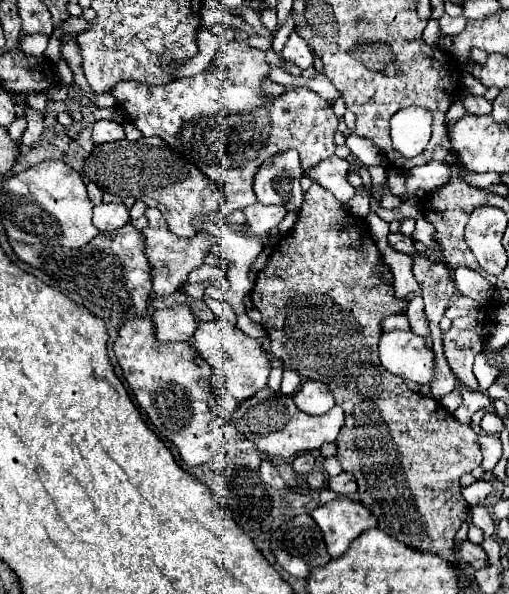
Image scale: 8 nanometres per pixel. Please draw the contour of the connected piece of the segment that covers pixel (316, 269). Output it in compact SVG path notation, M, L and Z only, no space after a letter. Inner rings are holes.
M313 183L305 195L295 227L273 249L265 269L259 271L251 301L263 315L261 325L267 329L271 341L269 353L279 359L285 369L327 383L335 403L345 411L345 425L335 441L335 457L343 471L355 477L361 503L377 517L377 527L411 549L439 555L459 567L455 533L469 511L461 495L459 479L481 465L481 447L477 433L469 425L459 423L439 401L411 391L403 379L381 367L377 355L381 321L387 315L401 313L401 309L407 307L407 299L395 299L393 287L381 283L375 275L375 265L379 263L381 254L371 231L359 223L333 193ZM335 221L341 221L343 227L333 229L331 223Z

